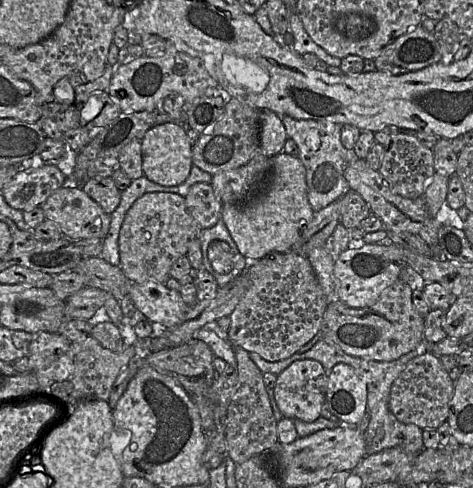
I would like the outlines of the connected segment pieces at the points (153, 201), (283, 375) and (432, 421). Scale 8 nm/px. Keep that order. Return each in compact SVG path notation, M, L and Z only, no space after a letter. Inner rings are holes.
M148 192L127 211L119 232L119 267L131 283L165 283L173 263L186 255L199 228L186 207L185 197L175 193Z
M303 359L292 362L277 375L273 388L275 401L284 417L306 422L321 416L322 406L326 403L328 377L322 364L317 360Z
M425 352L414 357L393 382L389 409L400 422L415 424L422 429L436 429L447 421L453 387L454 381L443 367L440 357Z

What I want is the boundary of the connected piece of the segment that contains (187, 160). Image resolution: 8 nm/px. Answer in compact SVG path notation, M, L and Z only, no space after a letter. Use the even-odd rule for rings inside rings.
M163 123L154 125L141 139L142 170L150 181L162 186L182 184L190 174L192 146L187 137L187 128L183 124Z

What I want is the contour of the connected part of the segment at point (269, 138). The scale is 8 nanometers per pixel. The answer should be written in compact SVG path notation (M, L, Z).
M269 109L261 110L259 151L273 157L282 152L287 138L281 116Z

